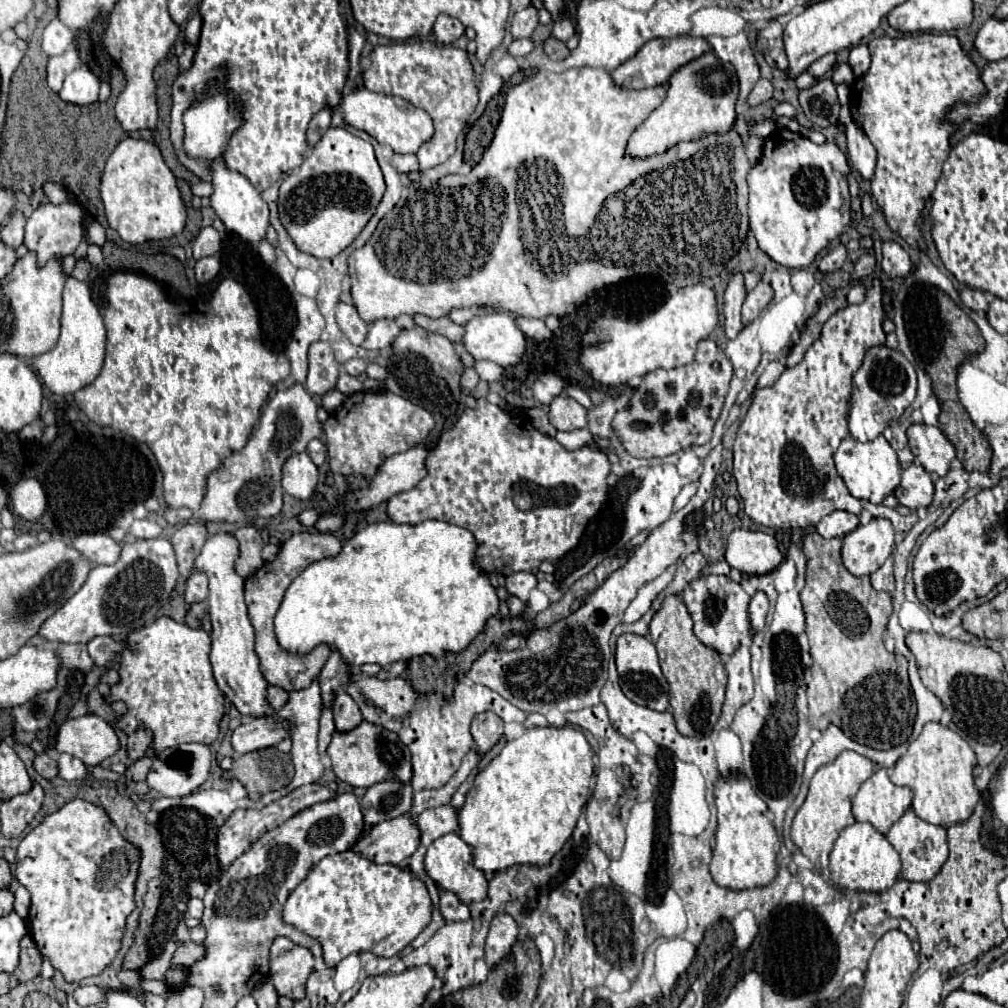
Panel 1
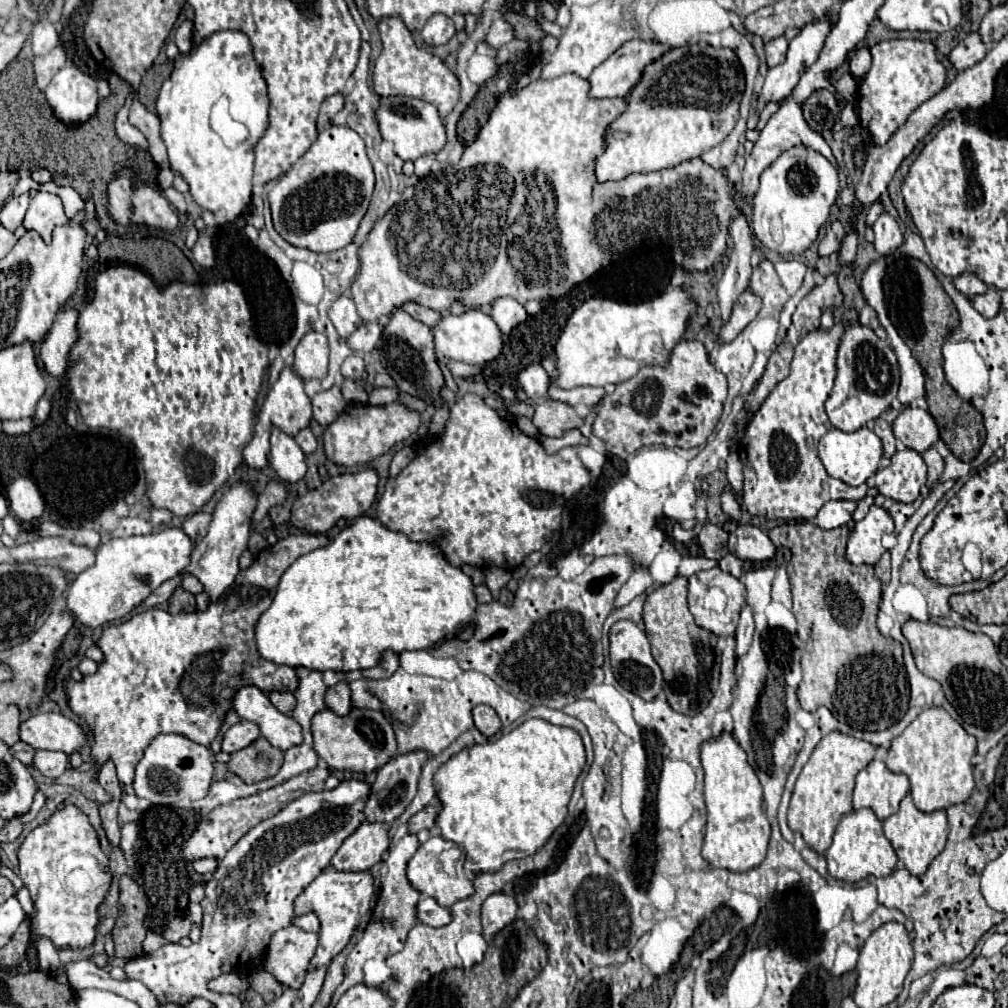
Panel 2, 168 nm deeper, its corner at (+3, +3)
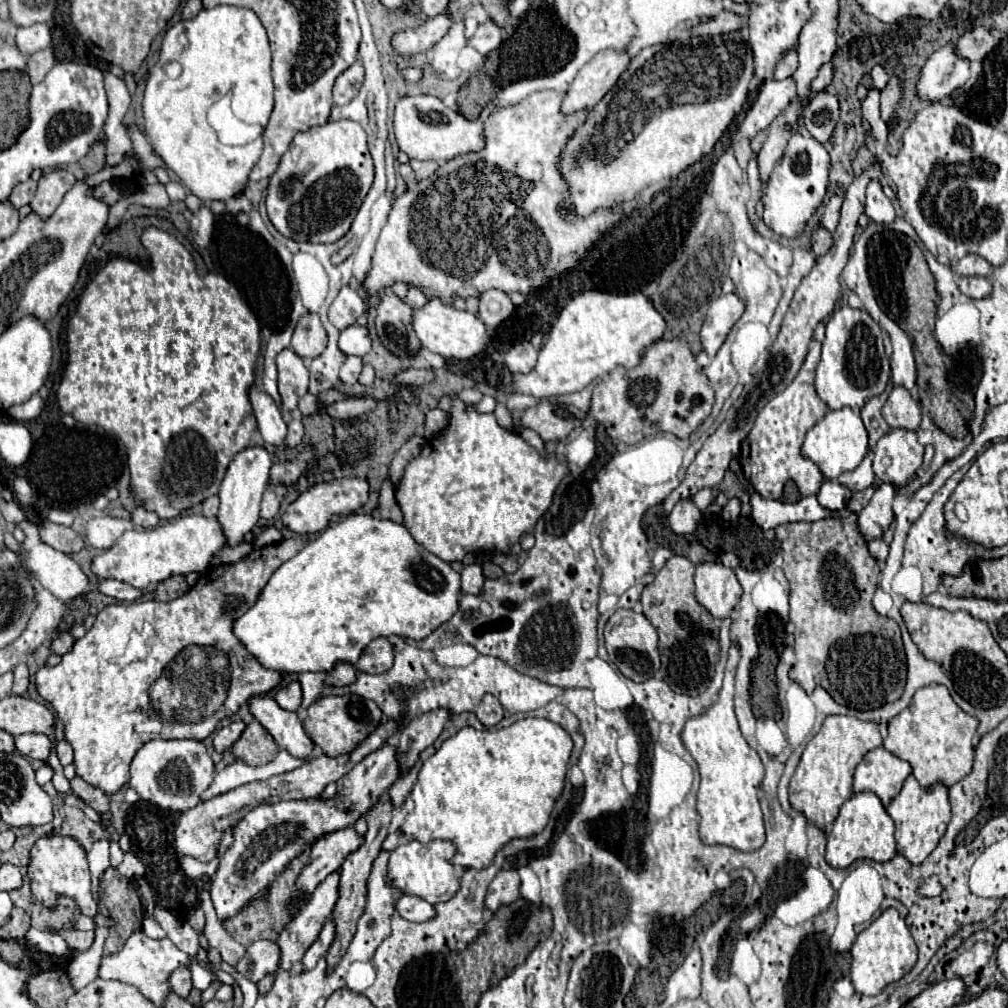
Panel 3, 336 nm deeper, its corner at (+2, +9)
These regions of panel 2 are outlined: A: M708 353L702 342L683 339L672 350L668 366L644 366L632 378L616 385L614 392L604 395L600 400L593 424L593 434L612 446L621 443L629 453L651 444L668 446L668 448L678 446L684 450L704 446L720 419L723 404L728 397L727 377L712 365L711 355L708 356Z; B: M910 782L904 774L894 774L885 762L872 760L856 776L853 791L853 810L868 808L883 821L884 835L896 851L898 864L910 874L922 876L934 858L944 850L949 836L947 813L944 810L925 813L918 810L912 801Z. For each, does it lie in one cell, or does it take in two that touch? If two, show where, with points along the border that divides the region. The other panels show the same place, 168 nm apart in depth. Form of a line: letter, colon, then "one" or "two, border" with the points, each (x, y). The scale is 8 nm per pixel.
A: one
B: two, border (908, 795), (899, 803), (898, 809), (894, 813), (882, 820)

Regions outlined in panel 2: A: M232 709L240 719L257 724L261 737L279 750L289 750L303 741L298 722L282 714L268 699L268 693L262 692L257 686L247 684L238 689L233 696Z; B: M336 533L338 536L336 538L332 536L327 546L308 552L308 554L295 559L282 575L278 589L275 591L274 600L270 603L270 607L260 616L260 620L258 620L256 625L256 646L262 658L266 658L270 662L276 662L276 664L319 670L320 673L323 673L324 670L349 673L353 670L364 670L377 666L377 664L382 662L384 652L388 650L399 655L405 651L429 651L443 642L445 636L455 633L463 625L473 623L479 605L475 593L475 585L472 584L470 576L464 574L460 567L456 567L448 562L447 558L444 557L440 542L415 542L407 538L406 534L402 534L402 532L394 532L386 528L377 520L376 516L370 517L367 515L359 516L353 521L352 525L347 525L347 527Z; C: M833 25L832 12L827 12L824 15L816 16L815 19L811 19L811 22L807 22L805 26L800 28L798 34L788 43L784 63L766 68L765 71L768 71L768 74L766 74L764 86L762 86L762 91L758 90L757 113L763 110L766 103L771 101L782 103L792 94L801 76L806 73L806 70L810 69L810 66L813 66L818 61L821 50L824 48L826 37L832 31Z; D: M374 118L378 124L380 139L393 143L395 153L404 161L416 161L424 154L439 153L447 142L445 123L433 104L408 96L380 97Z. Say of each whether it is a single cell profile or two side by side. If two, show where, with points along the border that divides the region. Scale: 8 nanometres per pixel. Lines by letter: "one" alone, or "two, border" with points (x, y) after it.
A: one
B: one
C: one
D: one

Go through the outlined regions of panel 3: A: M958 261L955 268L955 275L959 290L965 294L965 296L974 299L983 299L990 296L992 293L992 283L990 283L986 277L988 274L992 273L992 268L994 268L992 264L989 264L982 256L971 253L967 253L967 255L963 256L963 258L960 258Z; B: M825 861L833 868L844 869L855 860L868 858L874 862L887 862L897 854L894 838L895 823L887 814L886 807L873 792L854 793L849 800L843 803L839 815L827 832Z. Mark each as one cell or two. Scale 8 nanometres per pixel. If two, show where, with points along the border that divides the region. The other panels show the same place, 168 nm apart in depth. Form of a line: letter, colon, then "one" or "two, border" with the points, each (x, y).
A: two, border (956, 275), (982, 275), (985, 277)
B: one

